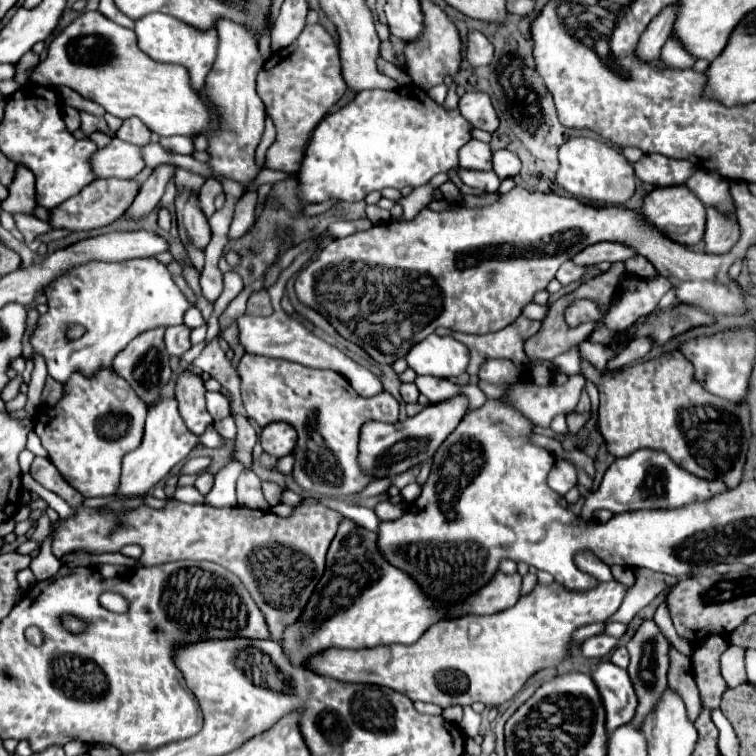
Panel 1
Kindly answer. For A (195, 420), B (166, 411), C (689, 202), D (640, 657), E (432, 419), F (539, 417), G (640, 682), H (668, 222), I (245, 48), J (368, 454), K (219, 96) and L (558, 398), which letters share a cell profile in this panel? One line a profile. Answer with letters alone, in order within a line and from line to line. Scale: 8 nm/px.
A
B
C H
D G
E J
F L
I K

